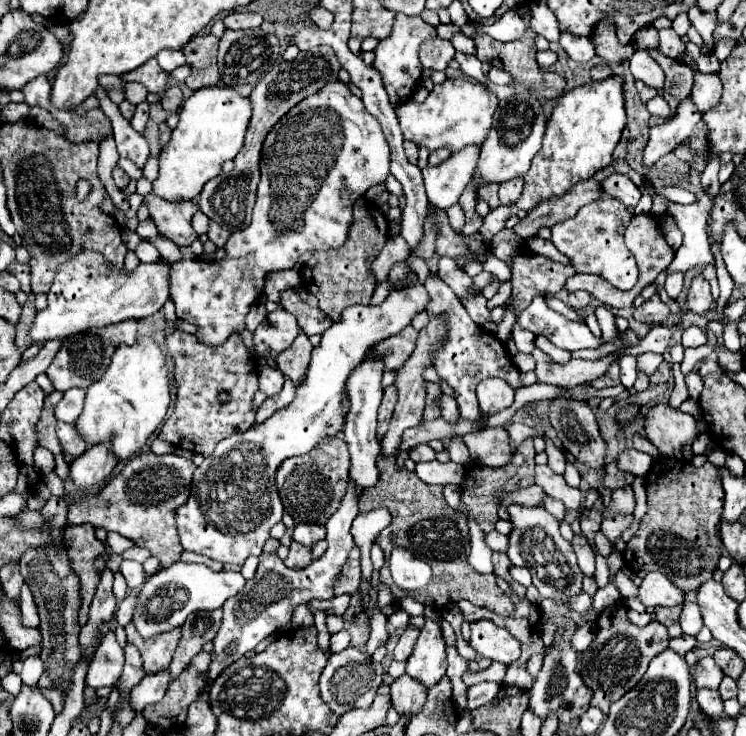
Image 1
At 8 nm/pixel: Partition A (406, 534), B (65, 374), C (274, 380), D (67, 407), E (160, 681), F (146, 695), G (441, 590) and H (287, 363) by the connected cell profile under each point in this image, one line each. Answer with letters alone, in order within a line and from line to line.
A G
B
C
D
E F
H

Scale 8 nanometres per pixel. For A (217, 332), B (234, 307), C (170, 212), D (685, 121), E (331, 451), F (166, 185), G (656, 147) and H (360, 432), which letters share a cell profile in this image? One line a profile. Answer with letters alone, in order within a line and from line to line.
A B
C
D G
E
F
H

